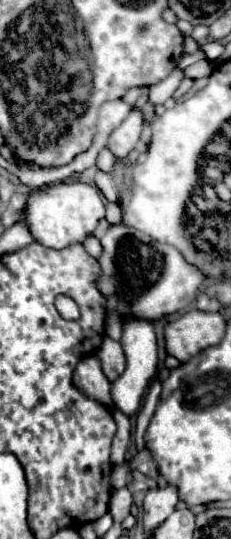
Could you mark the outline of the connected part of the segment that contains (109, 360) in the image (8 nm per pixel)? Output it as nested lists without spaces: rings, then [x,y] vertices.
[[[106,337],[100,351],[98,351],[98,357],[102,361],[102,371],[110,381],[116,381],[124,373],[126,355],[124,355],[124,349],[118,341]]]

